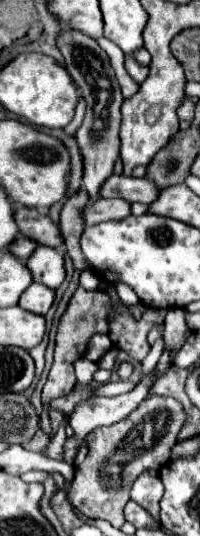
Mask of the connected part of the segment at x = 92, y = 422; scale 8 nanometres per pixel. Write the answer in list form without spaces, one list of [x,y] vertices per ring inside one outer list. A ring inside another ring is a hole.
[[[147,378],[143,384],[137,384],[133,390],[128,393],[113,397],[94,397],[87,398],[79,402],[71,414],[71,428],[73,436],[65,440],[63,444],[63,460],[67,464],[73,464],[85,436],[95,430],[97,426],[107,426],[115,424],[117,420],[123,420],[129,412],[133,412],[137,406],[149,394],[153,386],[153,380]]]

